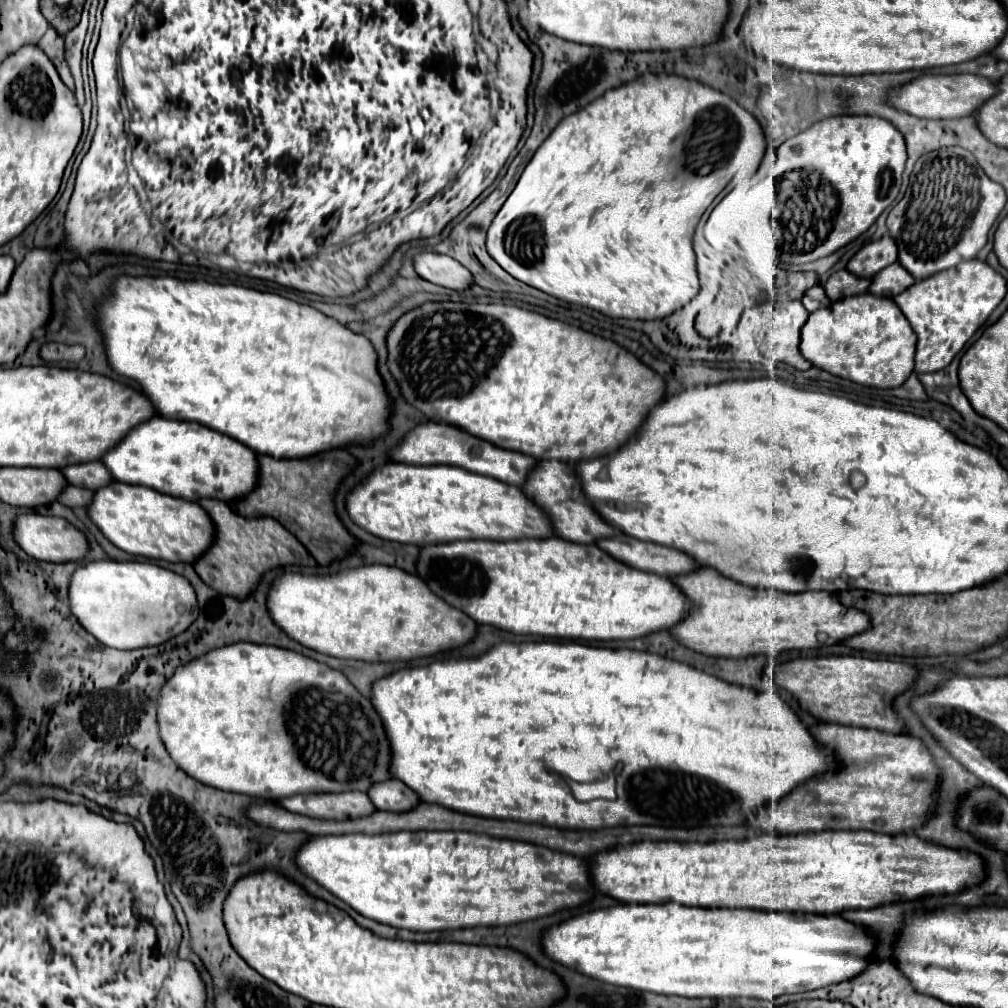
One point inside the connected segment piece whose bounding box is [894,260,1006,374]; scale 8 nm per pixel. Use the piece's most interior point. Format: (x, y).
(945, 310)

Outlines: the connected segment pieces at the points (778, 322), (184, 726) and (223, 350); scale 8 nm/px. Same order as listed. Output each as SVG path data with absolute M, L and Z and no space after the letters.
M800 300L776 302L772 322L760 344L760 352L774 362L786 362L796 370L808 370L812 364L804 360L798 350L800 328L806 320L808 312Z
M238 642L230 644L218 650L212 650L190 664L180 666L174 676L164 684L160 692L158 702L158 724L160 724L160 736L172 756L172 760L192 778L200 780L206 786L238 792L246 796L256 796L264 800L276 800L276 798L288 798L294 794L310 794L310 792L346 792L346 790L360 790L368 792L370 786L380 784L384 780L390 780L390 764L392 764L392 752L390 744L384 732L384 724L376 710L372 708L372 702L364 698L340 670L332 670L326 664L320 664L308 656L302 656L292 650L276 648L276 646L264 646L264 644L248 644Z
M120 278L108 296L98 306L100 330L106 344L106 354L110 366L140 384L144 394L154 402L160 416L174 420L192 420L200 422L216 432L228 434L230 438L242 442L258 454L272 458L300 458L314 456L316 452L344 448L344 446L372 446L374 440L382 438L390 430L390 414L394 410L394 400L386 392L384 380L378 372L378 354L372 342L346 328L338 320L318 312L308 304L298 304L284 296L272 292L258 292L252 288L242 288L236 284L208 284L208 282L184 282L176 278Z

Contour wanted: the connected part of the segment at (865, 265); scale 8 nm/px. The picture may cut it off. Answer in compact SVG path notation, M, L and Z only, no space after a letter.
M884 234L880 240L874 240L866 244L862 250L858 250L848 262L848 270L860 278L872 278L882 268L894 264L896 260L898 260L896 242L890 238L890 234Z

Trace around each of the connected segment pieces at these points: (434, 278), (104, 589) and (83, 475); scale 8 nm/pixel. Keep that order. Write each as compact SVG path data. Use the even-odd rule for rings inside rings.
M422 252L414 258L414 266L416 266L416 272L428 282L434 282L450 290L462 292L474 284L472 272L466 266L462 266L458 260L444 254Z
M100 560L80 566L70 580L70 606L78 622L102 644L118 650L158 646L182 634L198 616L192 584L148 562Z
M84 462L62 468L62 474L68 478L72 486L82 486L88 490L100 490L108 484L112 484L112 476L108 476L108 470L100 466L100 462Z

